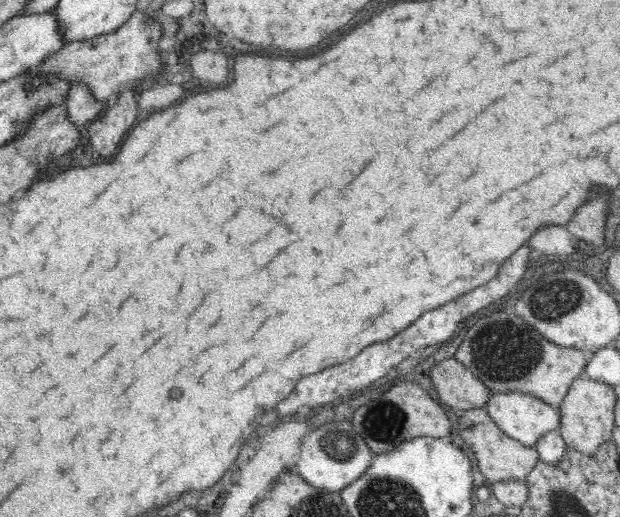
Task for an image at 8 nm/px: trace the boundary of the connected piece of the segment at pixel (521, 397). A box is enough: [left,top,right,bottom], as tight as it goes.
[485,392,561,446]

